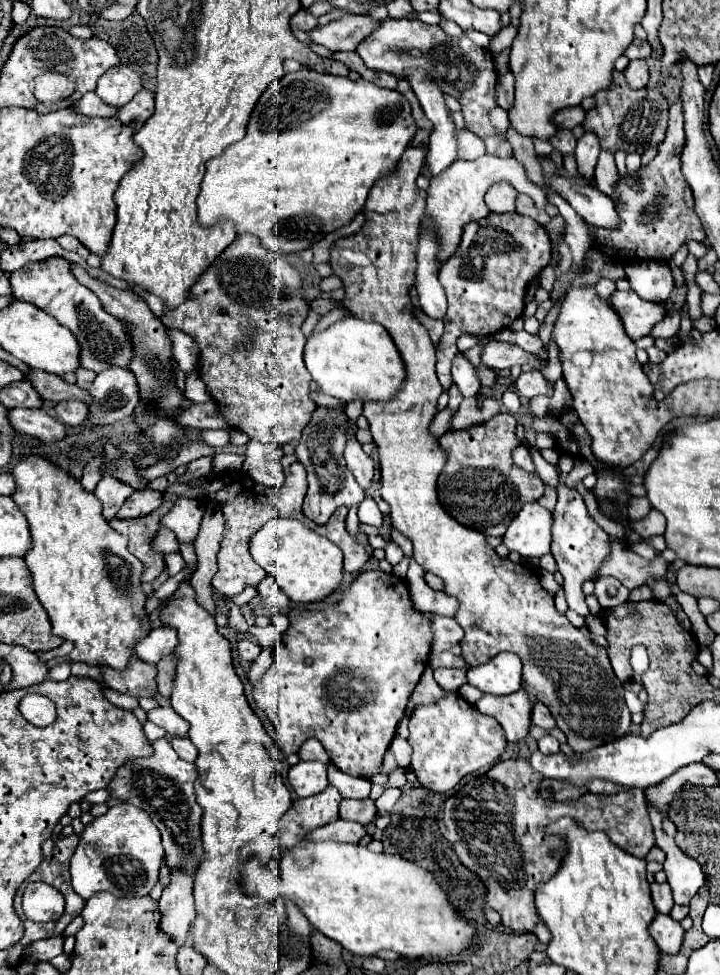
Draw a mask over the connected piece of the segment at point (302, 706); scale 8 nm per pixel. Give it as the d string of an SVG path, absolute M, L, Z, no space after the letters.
M381 569L365 571L351 583L343 599L327 611L289 609L289 627L279 637L273 665L253 689L253 699L275 727L275 745L283 755L297 753L305 739L315 737L325 747L333 765L353 777L379 773L383 755L395 737L395 727L405 715L405 705L421 679L431 653L431 613L415 609L407 583Z

